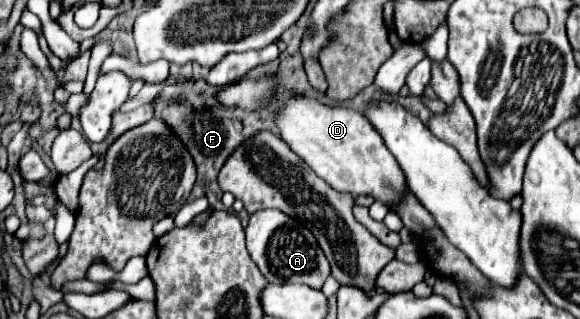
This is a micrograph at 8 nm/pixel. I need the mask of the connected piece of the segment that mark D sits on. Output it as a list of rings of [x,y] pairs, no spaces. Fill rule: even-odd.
[[[292,97],[278,113],[278,127],[288,147],[334,189],[354,197],[370,195],[390,211],[396,211],[404,195],[410,193],[400,165],[364,115],[344,107],[328,107],[316,99]]]

